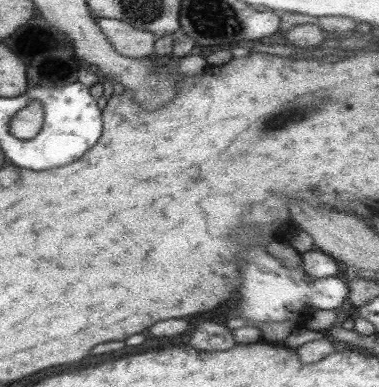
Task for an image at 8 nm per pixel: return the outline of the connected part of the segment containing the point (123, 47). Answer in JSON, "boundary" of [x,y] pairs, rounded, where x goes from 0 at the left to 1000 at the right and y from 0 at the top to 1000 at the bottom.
{"boundary":[[[251,47],[261,78],[296,127],[335,150],[401,145],[406,93],[296,47]]]}

